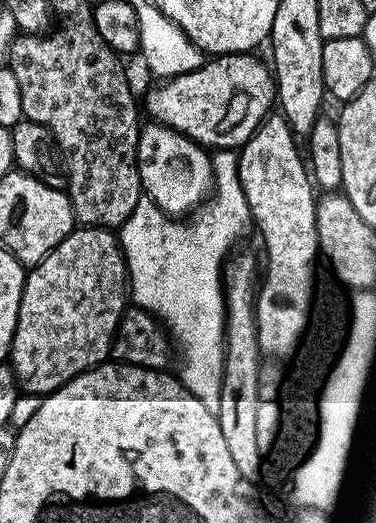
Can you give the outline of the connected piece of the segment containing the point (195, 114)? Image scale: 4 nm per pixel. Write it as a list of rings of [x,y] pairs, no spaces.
[[[247,52],[244,54],[219,54],[217,56],[211,57],[209,60],[203,61],[202,65],[198,67],[197,70],[189,70],[186,74],[178,74],[174,78],[167,78],[165,80],[159,81],[158,86],[154,86],[146,94],[146,108],[144,104],[144,110],[150,113],[149,117],[161,124],[161,126],[167,126],[175,130],[177,134],[183,134],[186,138],[191,138],[193,142],[197,142],[199,146],[203,148],[217,148],[218,150],[234,150],[235,148],[240,148],[247,142],[252,135],[254,135],[254,130],[261,124],[263,119],[266,118],[267,114],[271,111],[271,108],[276,102],[276,91],[274,88],[274,75],[272,73],[271,67],[266,66],[258,58],[253,58],[255,55],[253,53]]]

